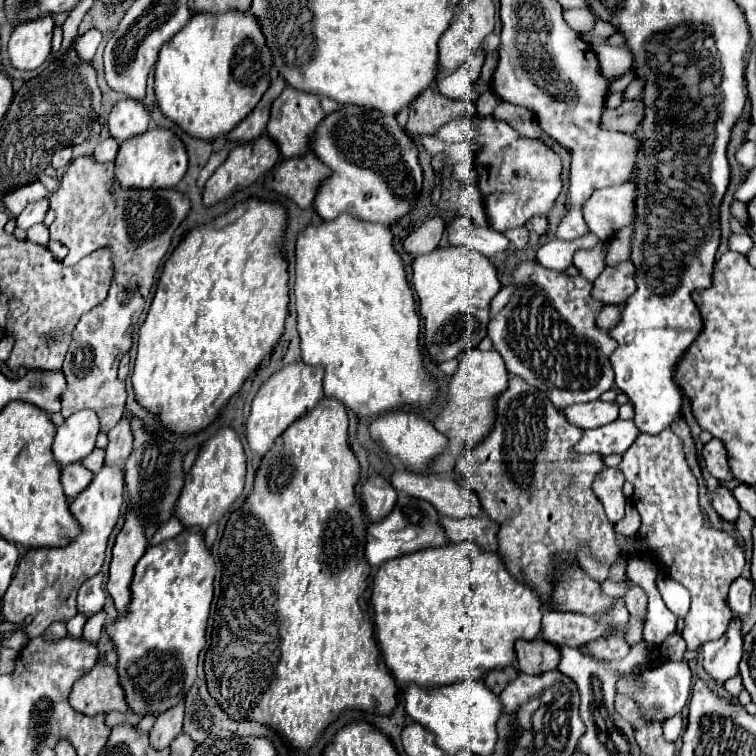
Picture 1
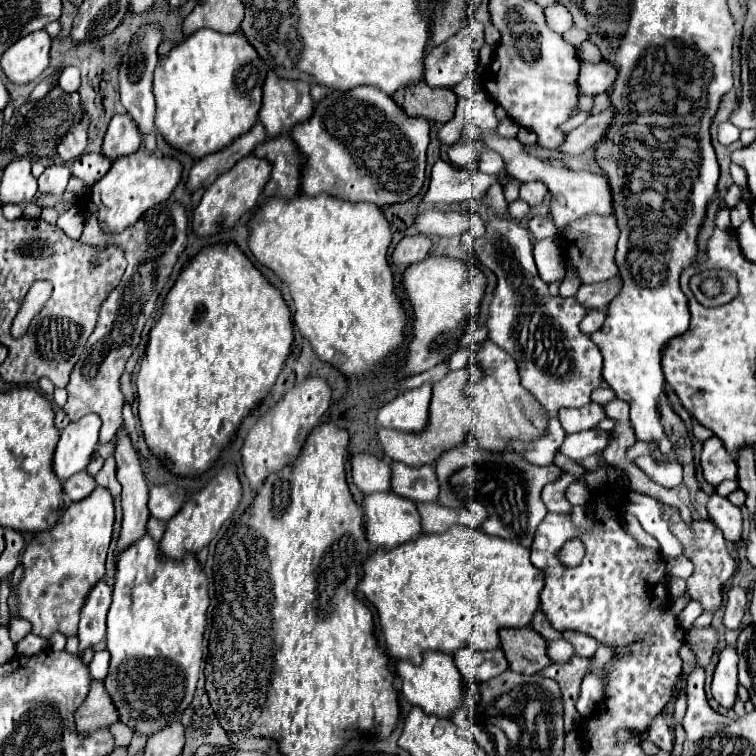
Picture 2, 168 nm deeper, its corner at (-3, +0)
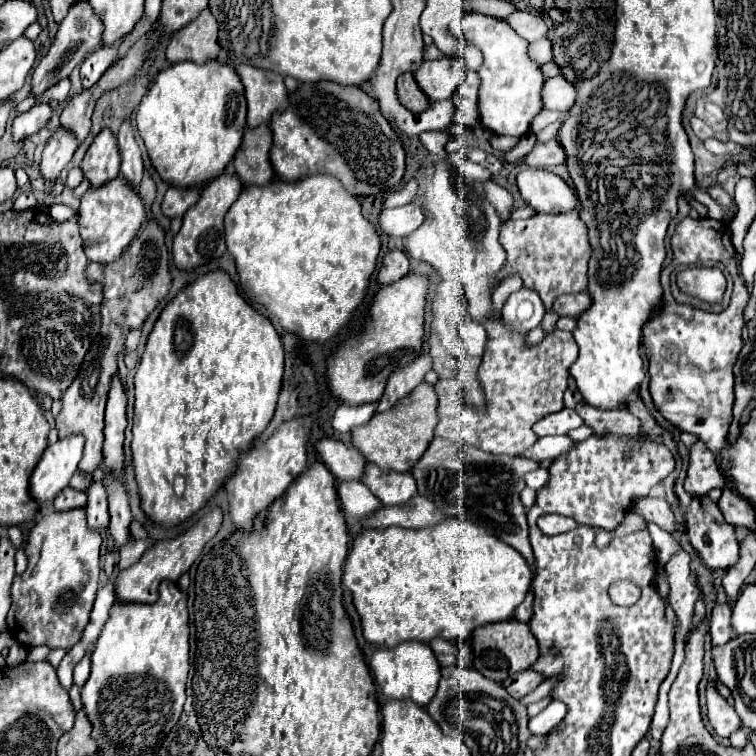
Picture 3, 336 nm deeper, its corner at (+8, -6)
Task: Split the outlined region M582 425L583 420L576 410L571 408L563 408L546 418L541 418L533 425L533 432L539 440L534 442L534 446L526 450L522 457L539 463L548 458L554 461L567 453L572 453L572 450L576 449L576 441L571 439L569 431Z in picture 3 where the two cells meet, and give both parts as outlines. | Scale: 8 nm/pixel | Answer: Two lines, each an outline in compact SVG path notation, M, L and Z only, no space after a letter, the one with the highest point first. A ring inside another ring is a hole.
M563 408L556 413L549 414L546 418L533 425L533 432L539 438L553 437L556 435L569 435L570 430L574 430L584 425L576 410Z
M556 435L539 438L530 450L526 450L522 454L522 457L535 460L538 463L548 458L554 461L564 457L567 453L572 453L573 449L576 449L576 441L572 440L569 435Z

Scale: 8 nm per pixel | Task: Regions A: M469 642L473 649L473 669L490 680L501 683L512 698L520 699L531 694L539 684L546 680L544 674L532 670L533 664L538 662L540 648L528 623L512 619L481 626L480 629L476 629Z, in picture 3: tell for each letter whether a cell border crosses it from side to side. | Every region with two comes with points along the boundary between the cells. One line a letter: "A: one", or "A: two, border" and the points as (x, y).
A: two, border (531, 669), (515, 672), (499, 682)

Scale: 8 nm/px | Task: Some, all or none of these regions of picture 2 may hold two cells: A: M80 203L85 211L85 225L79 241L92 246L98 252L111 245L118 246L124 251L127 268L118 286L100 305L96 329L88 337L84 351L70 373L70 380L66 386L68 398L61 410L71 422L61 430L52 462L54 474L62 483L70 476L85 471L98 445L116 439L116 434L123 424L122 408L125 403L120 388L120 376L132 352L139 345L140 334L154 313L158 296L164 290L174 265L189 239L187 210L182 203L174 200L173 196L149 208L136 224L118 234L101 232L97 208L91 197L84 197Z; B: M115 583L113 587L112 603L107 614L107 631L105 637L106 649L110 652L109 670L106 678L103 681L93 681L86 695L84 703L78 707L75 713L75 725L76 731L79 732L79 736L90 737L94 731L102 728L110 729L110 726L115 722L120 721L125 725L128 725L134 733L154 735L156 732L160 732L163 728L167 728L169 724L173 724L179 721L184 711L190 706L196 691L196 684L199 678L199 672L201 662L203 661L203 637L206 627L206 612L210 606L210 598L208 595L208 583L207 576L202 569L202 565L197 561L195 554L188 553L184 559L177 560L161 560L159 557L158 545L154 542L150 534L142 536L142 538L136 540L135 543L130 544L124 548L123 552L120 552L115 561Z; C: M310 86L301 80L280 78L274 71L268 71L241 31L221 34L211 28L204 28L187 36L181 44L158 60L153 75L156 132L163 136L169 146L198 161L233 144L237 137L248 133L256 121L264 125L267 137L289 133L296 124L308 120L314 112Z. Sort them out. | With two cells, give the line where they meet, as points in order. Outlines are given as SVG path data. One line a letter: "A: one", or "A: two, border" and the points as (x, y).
A: two, border (71, 421), (94, 412), (100, 419), (99, 444)
B: two, border (103, 681), (103, 687), (115, 707), (119, 720)
C: two, border (268, 71), (261, 87), (262, 98), (258, 113), (259, 120)

